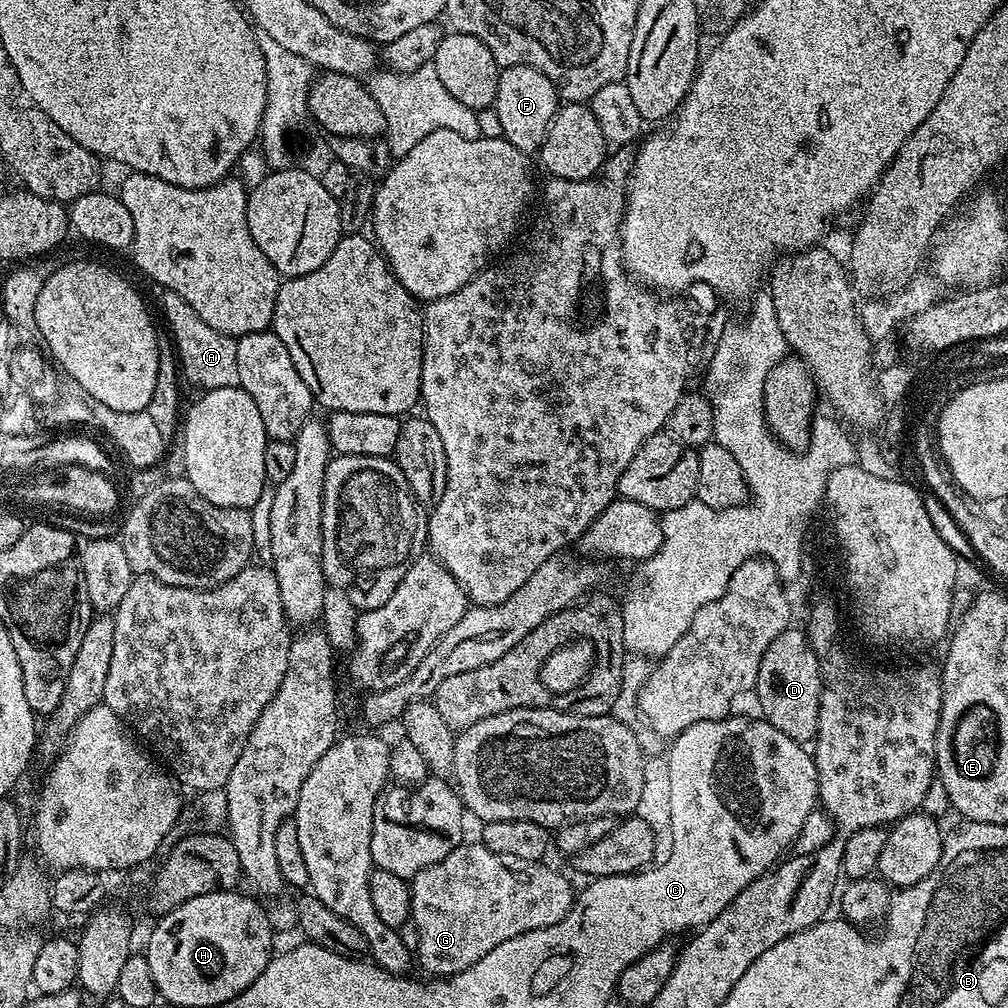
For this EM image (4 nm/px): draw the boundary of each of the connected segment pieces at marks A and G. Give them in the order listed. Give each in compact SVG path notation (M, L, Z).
M165 291L164 320L168 323L167 331L176 349L178 367L183 379L188 380L199 390L218 390L219 388L235 388L239 385L238 378L238 350L233 337L216 332L202 318L198 318L198 310L186 302L178 294Z
M465 842L460 844L454 850L450 850L450 854L446 854L446 858L442 858L442 862L434 862L434 866L426 866L426 870L422 870L418 875L412 877L411 885L411 917L410 922L418 930L418 946L414 949L415 959L420 960L420 964L426 971L432 972L433 977L443 978L445 976L453 976L462 970L466 970L470 966L474 966L474 962L478 962L478 958L486 958L486 954L490 954L490 950L494 950L494 946L502 946L502 942L506 942L510 938L518 938L518 934L526 934L530 930L538 930L546 926L554 926L563 918L572 908L574 899L574 888L572 892L572 884L560 872L555 872L552 868L547 868L547 863L537 862L534 860L523 860L522 858L510 858L510 854L494 854L483 842Z

